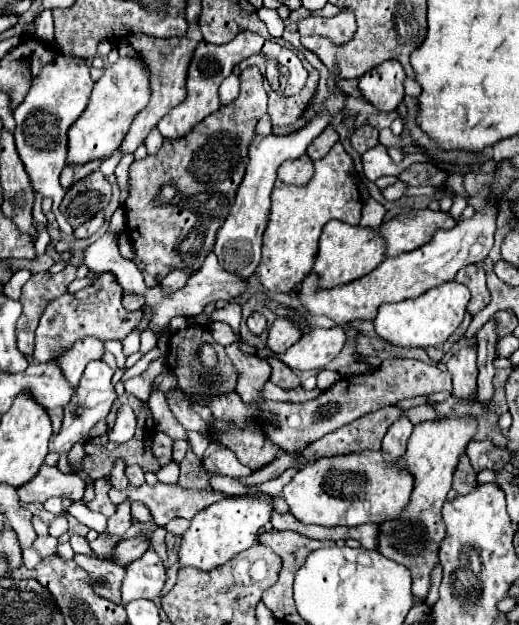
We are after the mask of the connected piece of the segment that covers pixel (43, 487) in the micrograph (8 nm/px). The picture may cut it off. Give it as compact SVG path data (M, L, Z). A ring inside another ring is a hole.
M43 464L35 478L17 488L21 502L45 502L53 496L69 496L71 500L83 498L85 482L77 474L63 474L59 468Z

